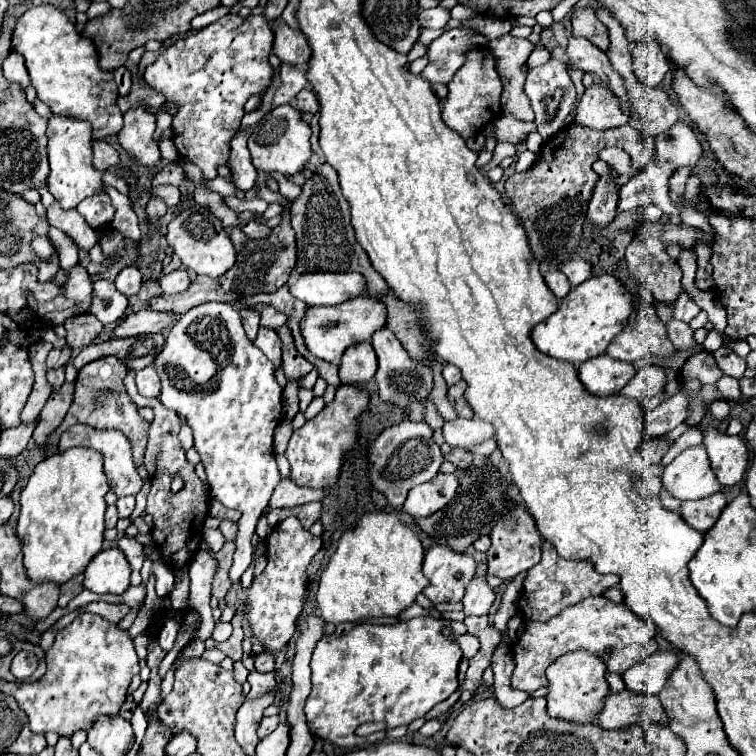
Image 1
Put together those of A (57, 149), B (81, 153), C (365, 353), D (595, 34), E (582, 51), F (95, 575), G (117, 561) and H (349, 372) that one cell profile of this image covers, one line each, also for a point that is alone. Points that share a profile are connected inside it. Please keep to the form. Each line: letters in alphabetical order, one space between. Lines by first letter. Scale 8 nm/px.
A B
C H
D
E
F G

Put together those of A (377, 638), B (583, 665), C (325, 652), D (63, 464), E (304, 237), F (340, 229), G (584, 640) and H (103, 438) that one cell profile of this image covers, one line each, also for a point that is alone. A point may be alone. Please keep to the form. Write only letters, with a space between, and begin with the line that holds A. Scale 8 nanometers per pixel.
A C
B
D
E F
G
H

